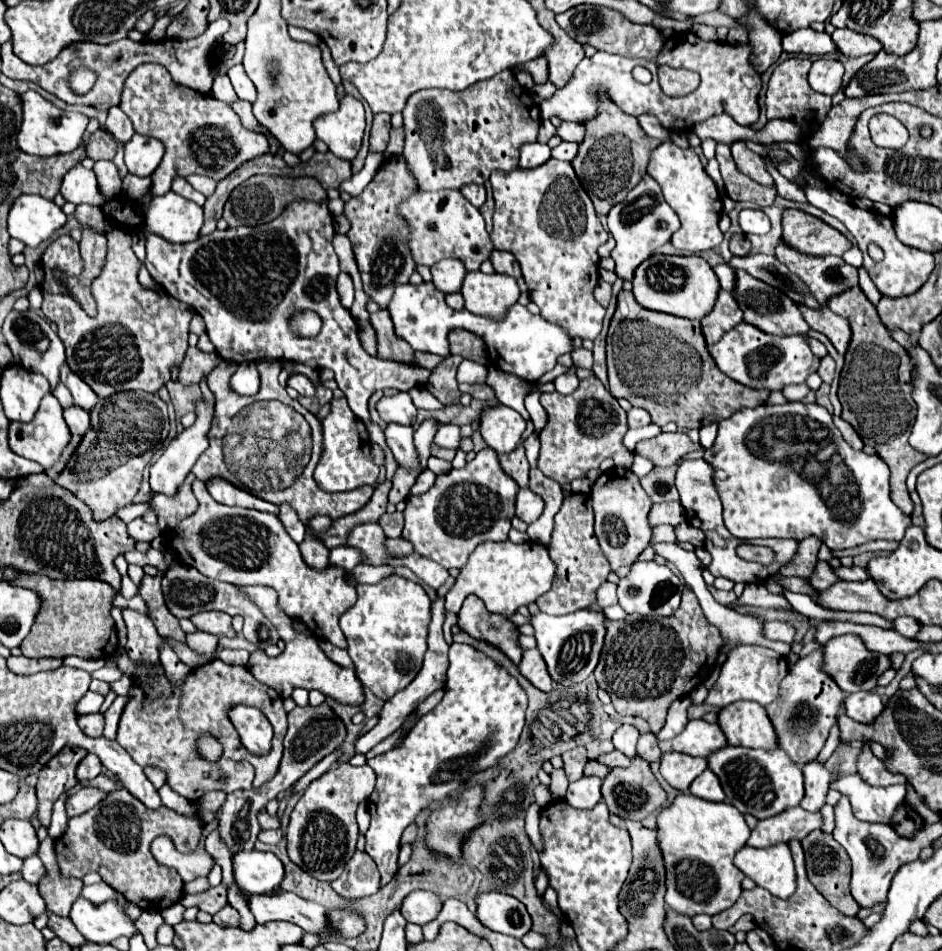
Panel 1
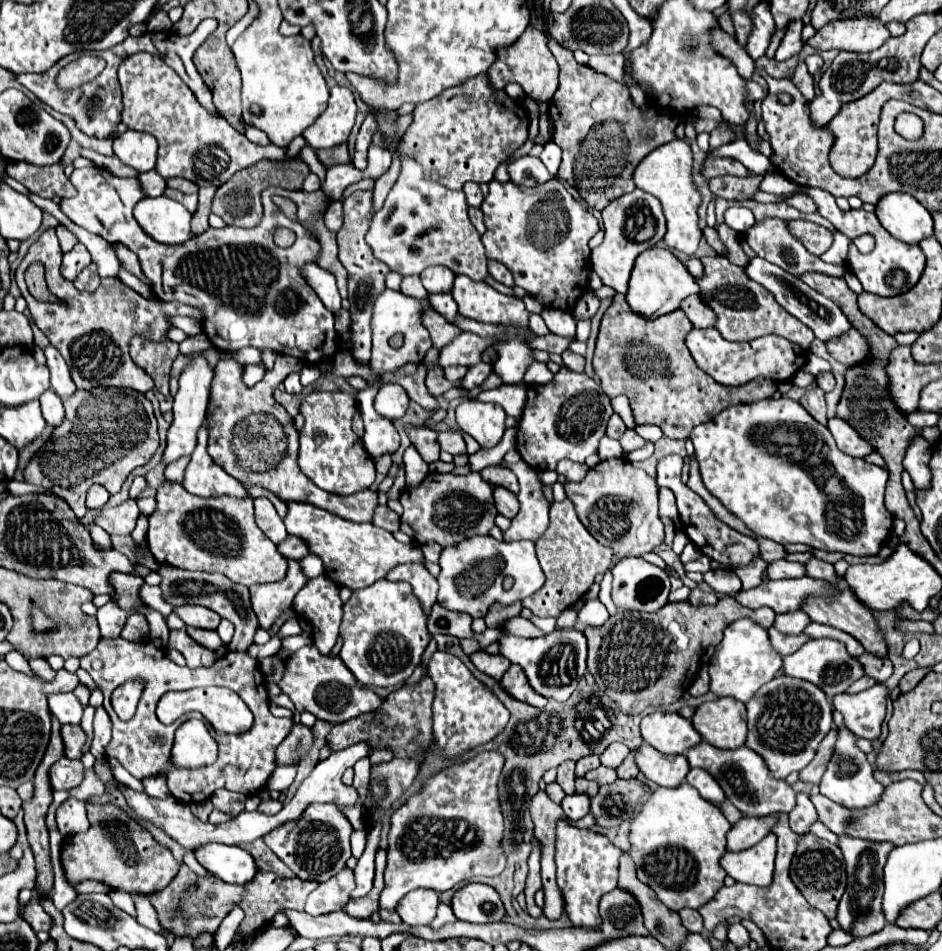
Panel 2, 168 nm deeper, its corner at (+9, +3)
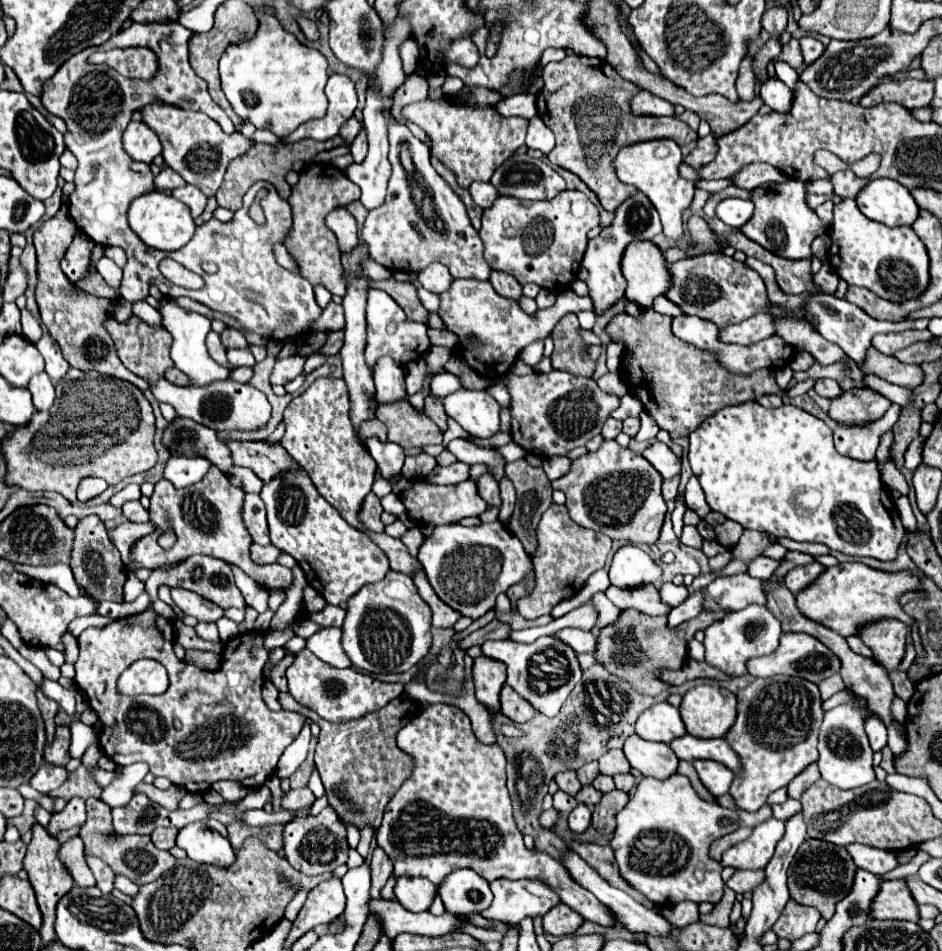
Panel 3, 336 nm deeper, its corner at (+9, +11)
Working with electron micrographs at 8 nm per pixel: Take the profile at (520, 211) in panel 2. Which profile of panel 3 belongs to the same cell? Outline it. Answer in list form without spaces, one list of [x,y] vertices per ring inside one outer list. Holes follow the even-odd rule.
[[[564,191],[550,201],[524,201],[500,195],[482,215],[484,259],[492,269],[506,271],[520,283],[536,283],[546,291],[566,291],[578,277],[588,245],[586,233],[598,221],[596,205],[580,191]]]

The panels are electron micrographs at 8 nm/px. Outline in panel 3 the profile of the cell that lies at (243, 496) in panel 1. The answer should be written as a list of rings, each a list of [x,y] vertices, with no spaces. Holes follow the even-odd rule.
[[[172,455],[166,463],[164,477],[176,489],[184,489],[188,485],[194,485],[194,483],[202,481],[210,467],[212,467],[212,463],[204,457],[178,457],[178,455]]]

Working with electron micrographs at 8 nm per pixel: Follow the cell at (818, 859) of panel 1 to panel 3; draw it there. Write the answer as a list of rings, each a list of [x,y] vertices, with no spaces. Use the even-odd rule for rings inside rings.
[[[806,839],[788,869],[790,897],[802,905],[816,907],[824,919],[830,919],[834,915],[834,905],[850,891],[854,869],[856,865],[844,847],[820,839]]]

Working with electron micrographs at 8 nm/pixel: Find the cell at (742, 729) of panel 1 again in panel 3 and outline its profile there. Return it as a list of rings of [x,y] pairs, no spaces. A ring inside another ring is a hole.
[[[698,685],[684,695],[680,715],[694,737],[726,737],[736,723],[736,705],[736,695],[728,689]]]

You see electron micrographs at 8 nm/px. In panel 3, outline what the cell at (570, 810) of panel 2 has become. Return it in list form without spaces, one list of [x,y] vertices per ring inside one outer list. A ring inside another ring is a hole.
[[[578,803],[574,809],[572,809],[572,813],[568,815],[568,827],[572,829],[572,831],[576,831],[576,833],[582,833],[582,831],[586,831],[586,827],[590,825],[590,809],[586,807],[586,805],[582,805],[582,803]]]

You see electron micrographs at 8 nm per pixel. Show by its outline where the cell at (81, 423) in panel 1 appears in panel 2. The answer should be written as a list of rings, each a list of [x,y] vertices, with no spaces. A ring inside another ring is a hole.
[[[46,389],[46,393],[42,393],[40,405],[42,405],[42,417],[46,419],[48,425],[56,427],[56,425],[60,425],[64,421],[62,401],[60,401],[60,397],[52,389]]]

